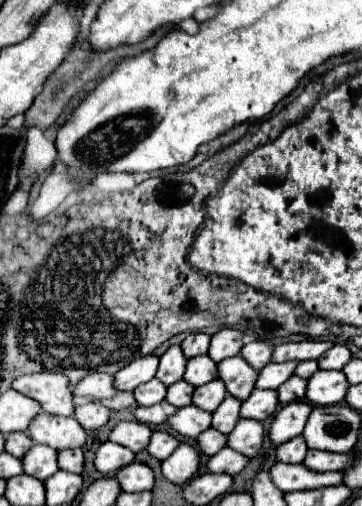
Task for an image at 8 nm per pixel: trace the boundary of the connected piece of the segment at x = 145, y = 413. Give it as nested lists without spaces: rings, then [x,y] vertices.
[[[166,400],[156,404],[156,406],[150,406],[150,408],[136,408],[134,410],[134,416],[138,422],[142,424],[162,424],[168,420],[168,416],[172,416],[176,412],[174,406],[170,406]]]

